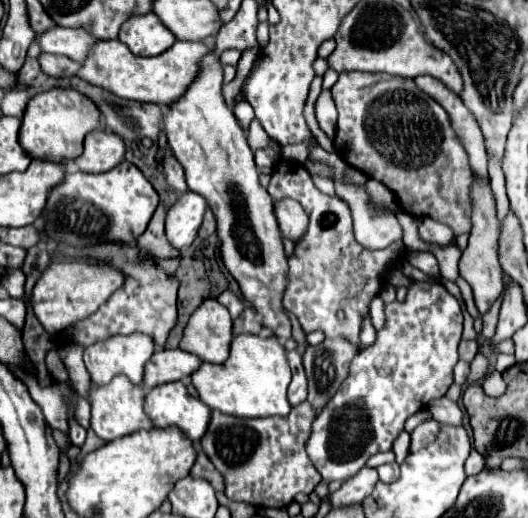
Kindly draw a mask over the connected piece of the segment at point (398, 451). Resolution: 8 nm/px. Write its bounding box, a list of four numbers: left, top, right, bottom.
[394,432,410,464]

